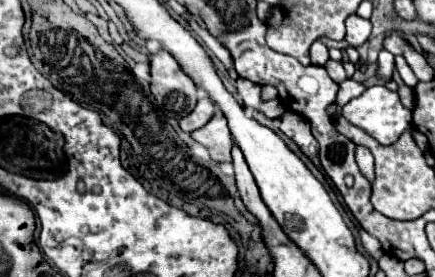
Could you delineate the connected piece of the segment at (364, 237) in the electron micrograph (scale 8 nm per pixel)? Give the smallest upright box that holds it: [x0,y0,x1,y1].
[359,229,383,261]

